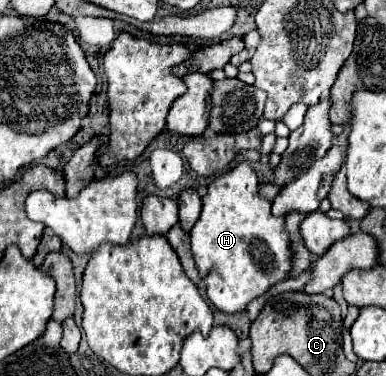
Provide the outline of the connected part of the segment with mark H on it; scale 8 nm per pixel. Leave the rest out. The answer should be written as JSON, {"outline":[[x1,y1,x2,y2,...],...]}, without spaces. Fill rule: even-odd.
{"outline":[[242,161,234,169,216,177,202,197,202,213,190,231,190,245,200,281,206,283,208,299,224,313,244,311,250,301,268,291,274,283,288,277,290,271,290,239,284,231,284,219,276,219,270,211,272,203,258,195,258,179,252,167]]}

